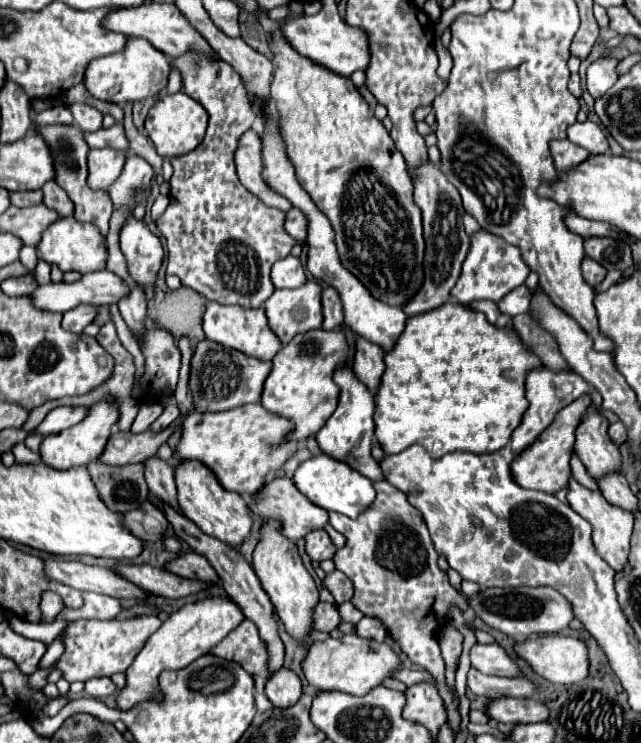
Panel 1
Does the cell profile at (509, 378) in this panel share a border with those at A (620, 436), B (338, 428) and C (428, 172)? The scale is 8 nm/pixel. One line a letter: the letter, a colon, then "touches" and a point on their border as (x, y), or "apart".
A: apart
B: touches (373, 418)
C: touches (430, 310)

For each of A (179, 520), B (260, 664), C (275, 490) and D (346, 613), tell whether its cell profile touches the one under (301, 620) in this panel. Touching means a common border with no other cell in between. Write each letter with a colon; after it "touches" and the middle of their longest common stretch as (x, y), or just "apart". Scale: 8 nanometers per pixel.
A: touches (262, 588)
B: apart
C: touches (281, 528)
D: apart

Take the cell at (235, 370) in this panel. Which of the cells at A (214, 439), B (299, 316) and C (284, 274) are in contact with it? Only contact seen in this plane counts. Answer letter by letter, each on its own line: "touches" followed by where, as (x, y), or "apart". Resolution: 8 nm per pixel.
A: touches (225, 409)
B: apart
C: apart

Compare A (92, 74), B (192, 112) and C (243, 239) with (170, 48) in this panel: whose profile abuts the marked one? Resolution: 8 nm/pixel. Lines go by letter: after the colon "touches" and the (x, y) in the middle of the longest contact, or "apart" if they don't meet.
A: touches (151, 44)
B: apart
C: touches (194, 49)

